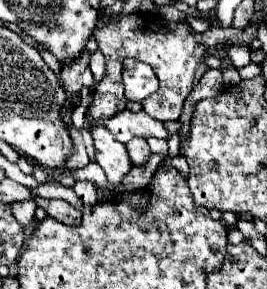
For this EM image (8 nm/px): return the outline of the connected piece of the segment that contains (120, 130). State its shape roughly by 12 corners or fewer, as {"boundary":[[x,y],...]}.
{"boundary":[[126,111],[90,125],[108,127],[120,143],[132,137],[168,139],[164,123],[144,111]]}

